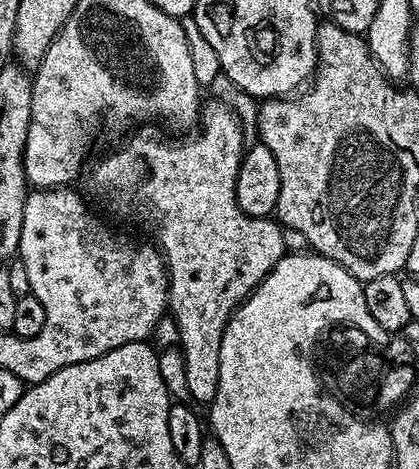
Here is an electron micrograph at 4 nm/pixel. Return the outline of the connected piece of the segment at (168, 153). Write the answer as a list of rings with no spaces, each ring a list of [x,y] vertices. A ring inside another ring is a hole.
[[[212,101],[204,103],[199,129],[192,136],[182,137],[185,138],[182,142],[164,142],[153,134],[133,134],[118,150],[111,151],[89,174],[89,186],[99,201],[109,202],[110,208],[117,214],[137,214],[142,206],[146,220],[157,233],[155,242],[169,275],[167,310],[178,325],[179,351],[181,350],[181,358],[185,361],[185,390],[202,404],[213,402],[215,392],[219,392],[219,348],[221,333],[225,330],[229,317],[287,253],[283,244],[282,227],[272,217],[252,218],[239,208],[235,184],[247,142],[241,139],[243,131],[236,114],[224,102]],[[181,202],[201,202],[186,216],[186,234],[182,238]]]

